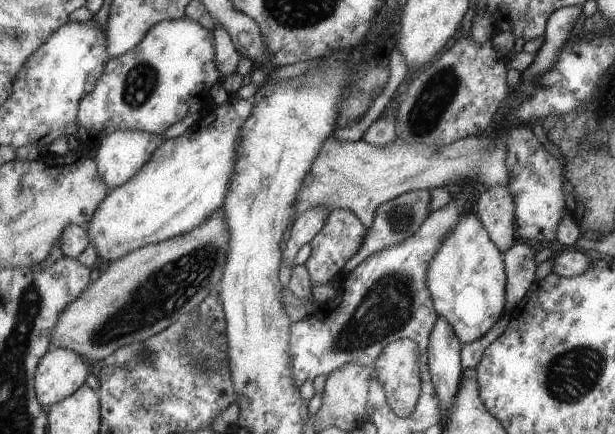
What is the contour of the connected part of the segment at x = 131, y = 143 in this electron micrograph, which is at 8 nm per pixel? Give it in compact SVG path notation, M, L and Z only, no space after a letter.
M123 130L113 132L101 140L97 152L95 152L96 171L101 175L101 180L107 184L112 191L119 186L131 181L140 170L149 163L149 158L156 153L164 138L162 135L151 134L135 130Z

